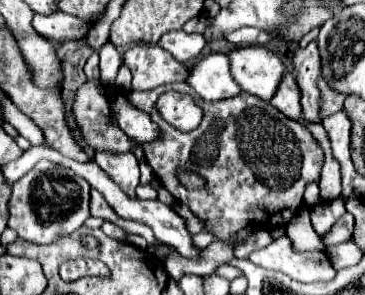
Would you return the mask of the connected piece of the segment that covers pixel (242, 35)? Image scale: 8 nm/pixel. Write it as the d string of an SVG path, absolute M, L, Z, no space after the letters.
M241 28L241 30L235 30L231 34L225 34L223 38L233 42L235 46L249 46L249 44L263 46L263 44L271 42L271 38L275 38L275 34L265 34L263 30L255 30L255 28Z

